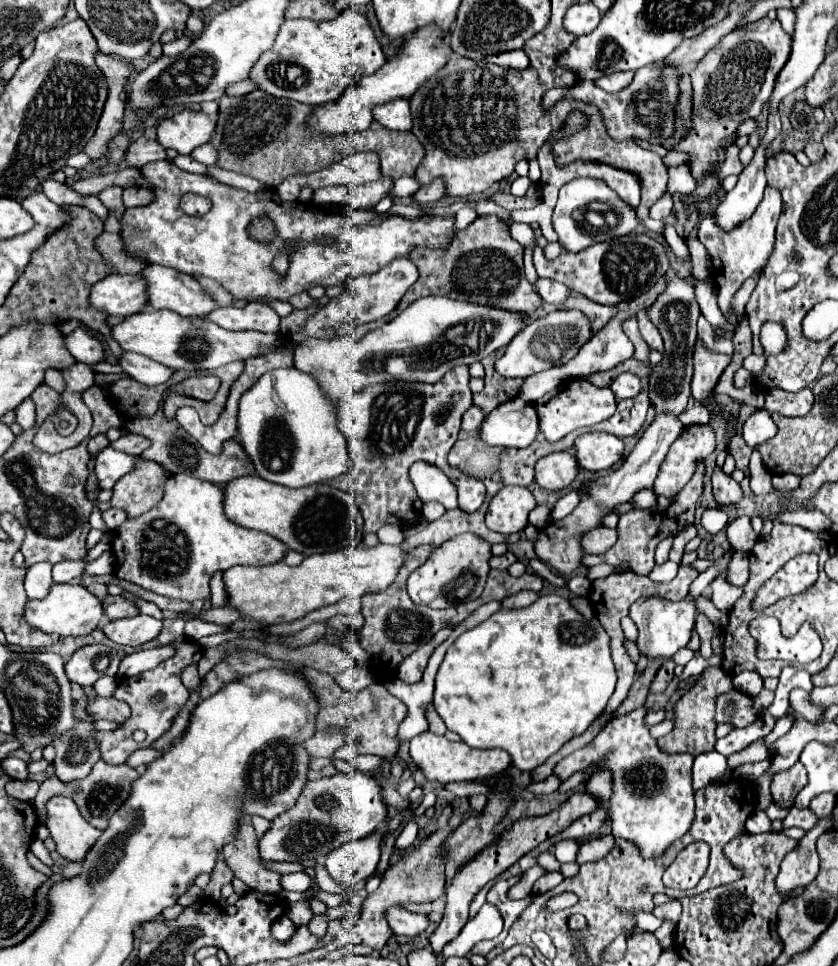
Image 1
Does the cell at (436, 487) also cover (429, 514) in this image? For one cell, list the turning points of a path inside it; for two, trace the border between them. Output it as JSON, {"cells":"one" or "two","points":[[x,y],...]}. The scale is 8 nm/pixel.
{"cells":"two","points":[[424,503],[431,503],[431,501],[434,501],[443,504],[444,508],[447,509]]}

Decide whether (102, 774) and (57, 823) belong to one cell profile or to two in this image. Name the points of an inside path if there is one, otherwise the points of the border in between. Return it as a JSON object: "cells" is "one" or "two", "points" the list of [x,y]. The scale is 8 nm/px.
{"cells":"two","points":[[45,814],[47,803],[54,796],[70,797],[76,802],[82,816],[94,828],[103,831]]}

